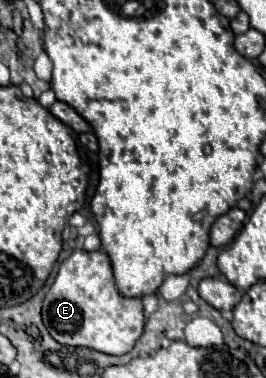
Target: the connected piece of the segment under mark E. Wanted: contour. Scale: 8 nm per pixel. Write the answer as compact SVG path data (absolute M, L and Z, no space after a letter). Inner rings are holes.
M73 250L67 260L61 262L57 278L43 300L43 324L47 326L49 334L65 344L65 346L87 346L105 354L127 354L143 334L145 326L145 312L141 298L125 298L119 294L113 282L113 270L109 256L103 250L87 252L87 250Z

